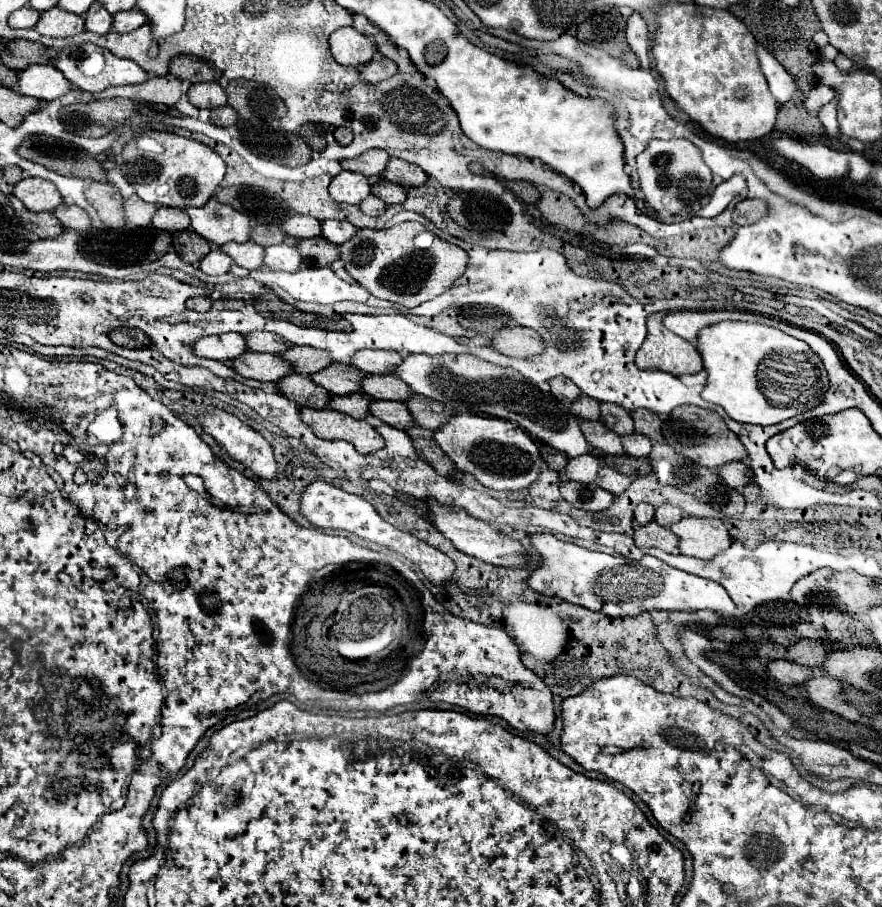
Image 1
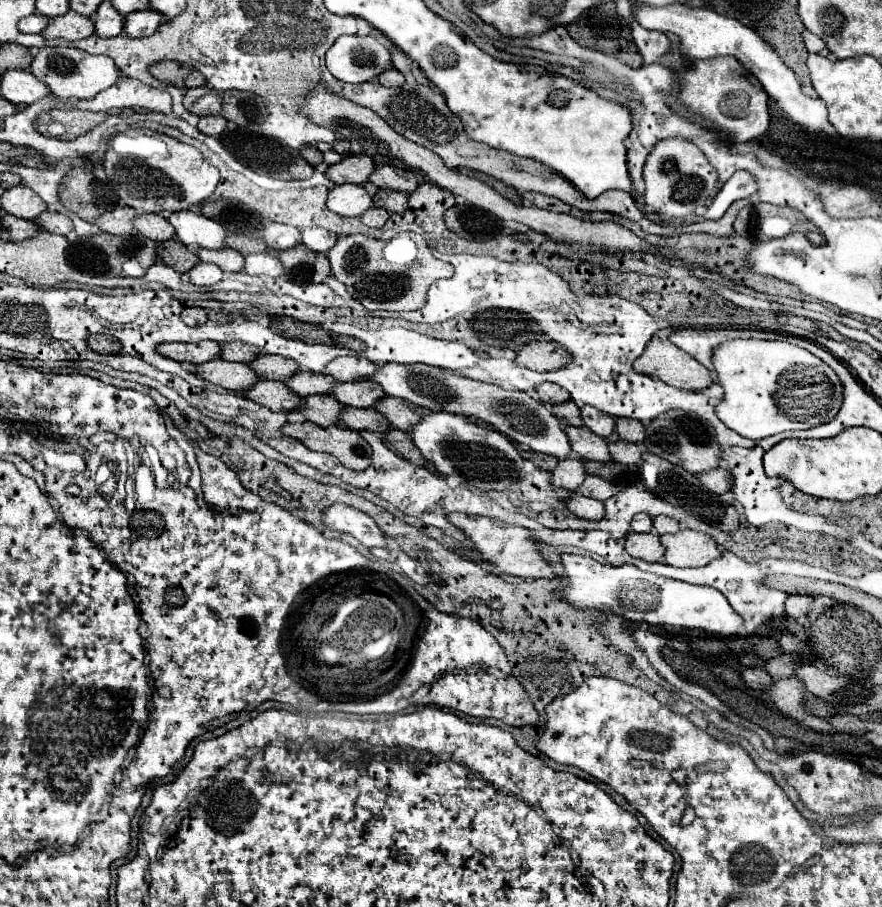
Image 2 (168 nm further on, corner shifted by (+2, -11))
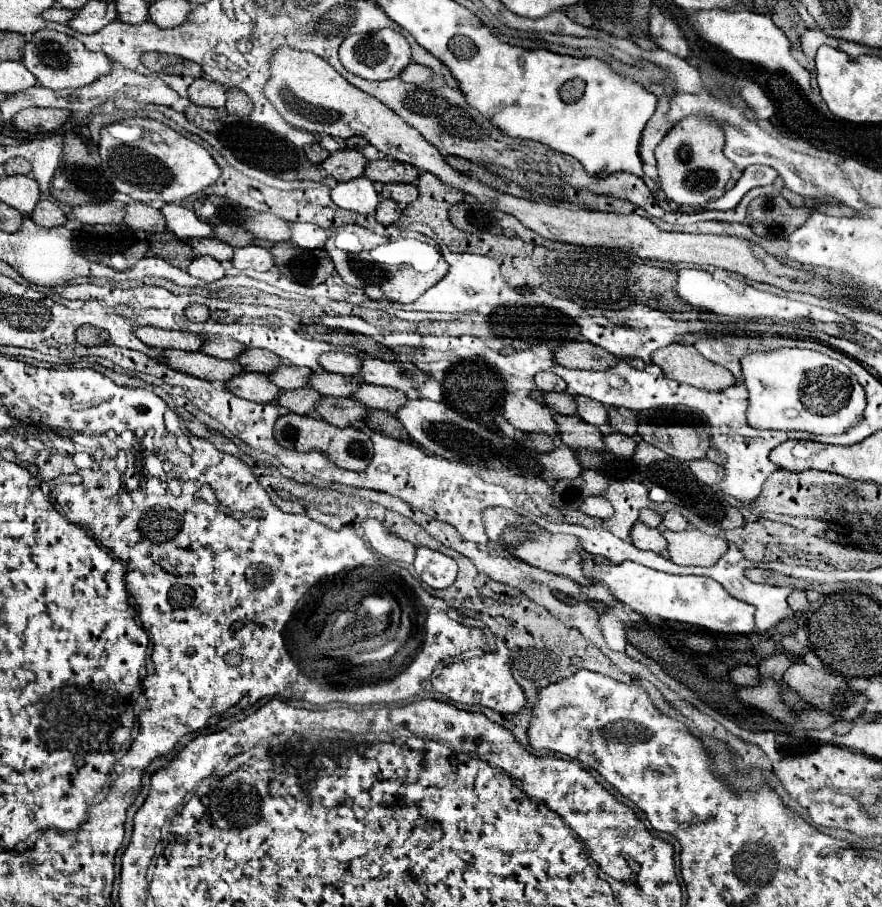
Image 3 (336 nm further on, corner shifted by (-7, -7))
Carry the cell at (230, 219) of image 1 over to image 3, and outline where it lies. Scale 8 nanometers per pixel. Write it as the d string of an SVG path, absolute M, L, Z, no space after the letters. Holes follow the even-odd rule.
M165 203L161 207L161 213L165 217L167 229L175 233L181 241L189 237L213 237L213 227L211 223L199 219L191 209L183 207L181 203Z

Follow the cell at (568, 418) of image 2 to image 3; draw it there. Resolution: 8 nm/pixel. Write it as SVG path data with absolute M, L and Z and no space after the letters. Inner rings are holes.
M551 391L543 393L543 401L547 407L551 407L555 413L561 415L575 415L575 399L565 391Z

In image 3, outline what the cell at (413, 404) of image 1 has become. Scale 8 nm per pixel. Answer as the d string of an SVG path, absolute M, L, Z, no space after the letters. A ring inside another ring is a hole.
M361 383L359 389L351 397L369 409L383 409L389 413L395 413L407 401L403 391L397 391L391 387L369 385L369 383Z

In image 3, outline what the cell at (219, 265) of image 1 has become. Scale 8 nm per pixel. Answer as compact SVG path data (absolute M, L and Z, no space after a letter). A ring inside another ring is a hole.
M195 257L187 271L189 271L189 275L193 275L205 283L213 283L225 275L221 263L215 261L213 257Z

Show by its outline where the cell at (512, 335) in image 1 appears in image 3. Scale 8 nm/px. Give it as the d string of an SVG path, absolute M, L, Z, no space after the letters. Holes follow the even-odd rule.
M567 341L555 351L555 361L569 369L587 369L587 371L603 371L617 365L617 359L591 343L581 341Z

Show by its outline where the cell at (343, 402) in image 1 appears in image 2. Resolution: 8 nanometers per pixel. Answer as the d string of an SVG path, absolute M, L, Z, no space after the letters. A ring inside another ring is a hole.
M310 395L304 399L306 405L302 405L300 413L306 421L312 421L322 427L338 425L338 413L342 413L342 403L336 401L334 395Z

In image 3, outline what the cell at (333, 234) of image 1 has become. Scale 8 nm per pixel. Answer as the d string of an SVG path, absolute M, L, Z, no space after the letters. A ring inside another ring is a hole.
M291 223L291 243L301 249L317 249L327 241L329 231L311 223Z

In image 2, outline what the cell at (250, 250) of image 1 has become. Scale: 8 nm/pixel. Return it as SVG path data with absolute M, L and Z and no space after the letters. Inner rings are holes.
M230 247L220 249L220 251L200 249L200 251L198 251L198 257L200 257L200 261L206 261L206 263L214 263L214 265L218 265L222 271L232 271L232 273L242 271L244 255L240 255L238 251L234 251L234 249L230 249Z

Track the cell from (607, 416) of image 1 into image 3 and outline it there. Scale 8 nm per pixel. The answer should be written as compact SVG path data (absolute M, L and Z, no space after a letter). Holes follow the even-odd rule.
M575 397L577 403L577 417L581 417L585 423L591 423L595 427L607 423L607 409L599 401L591 401L587 397Z

